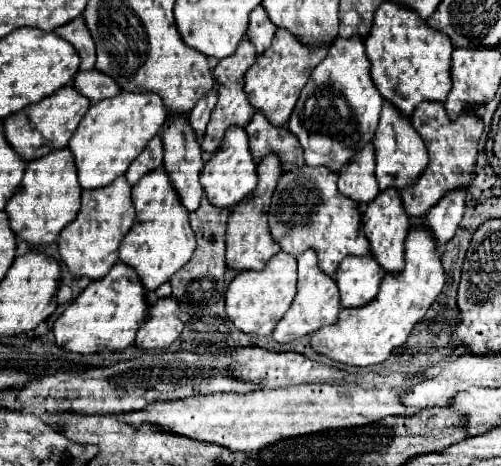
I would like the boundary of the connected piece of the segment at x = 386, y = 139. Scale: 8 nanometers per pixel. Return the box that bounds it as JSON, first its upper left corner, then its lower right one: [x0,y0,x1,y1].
[372,101,428,191]

